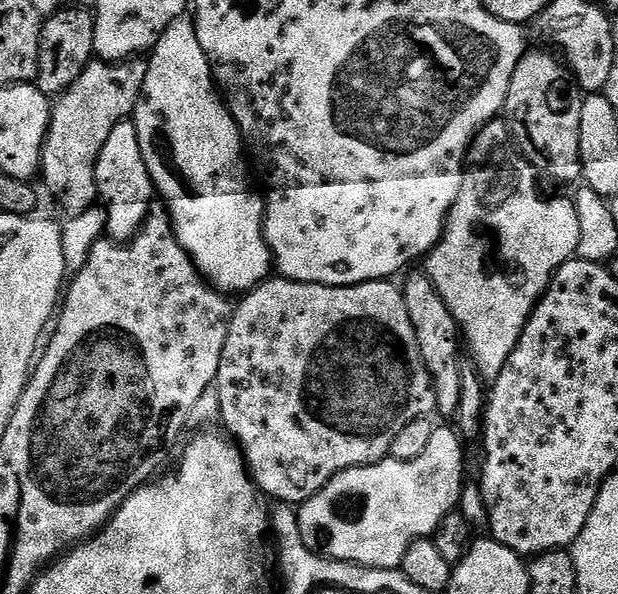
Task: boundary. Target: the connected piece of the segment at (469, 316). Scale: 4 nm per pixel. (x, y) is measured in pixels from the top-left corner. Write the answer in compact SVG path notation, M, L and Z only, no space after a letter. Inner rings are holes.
M497 118L485 124L477 132L475 138L472 139L472 145L468 148L468 158L464 165L462 186L458 190L456 201L452 203L452 209L448 211L448 219L444 226L444 235L440 237L440 240L433 246L432 251L426 257L426 263L428 263L426 275L432 279L432 284L438 290L442 302L446 302L450 314L456 319L457 324L459 324L462 340L466 345L466 352L472 355L474 362L472 364L476 372L479 373L480 379L484 382L494 381L498 378L498 374L502 374L502 366L506 366L506 362L510 358L510 354L514 350L514 346L518 342L518 338L522 334L522 330L526 326L530 314L536 309L536 304L543 298L545 292L548 291L548 284L552 280L552 275L564 263L576 256L580 231L578 230L578 210L575 203L571 199L543 200L540 197L539 190L536 189L536 180L538 181L536 169L532 167L530 161L517 148L507 123L503 119Z

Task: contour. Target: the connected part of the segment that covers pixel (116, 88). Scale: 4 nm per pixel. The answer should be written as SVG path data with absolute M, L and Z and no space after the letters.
M99 58L82 70L82 74L52 104L52 121L48 124L48 133L44 139L44 153L40 159L42 181L48 192L68 211L77 216L90 210L98 200L96 191L96 163L102 146L106 146L106 138L110 138L110 130L118 126L118 122L129 119L136 111L136 103L140 101L142 86L146 82L147 59L133 58L123 62L105 62Z

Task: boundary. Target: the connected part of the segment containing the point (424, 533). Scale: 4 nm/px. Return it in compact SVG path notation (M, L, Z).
M437 427L430 438L430 446L418 454L418 458L413 460L394 460L385 458L379 460L377 464L363 464L360 468L348 468L336 476L330 478L330 482L318 494L309 498L302 508L302 531L304 534L304 544L312 552L319 552L320 555L328 557L330 560L344 560L348 564L360 564L363 568L390 568L399 569L404 562L404 555L409 546L416 540L431 537L436 531L436 527L442 522L442 518L453 511L460 503L461 489L466 483L464 476L464 448L461 437L455 431L448 428Z

